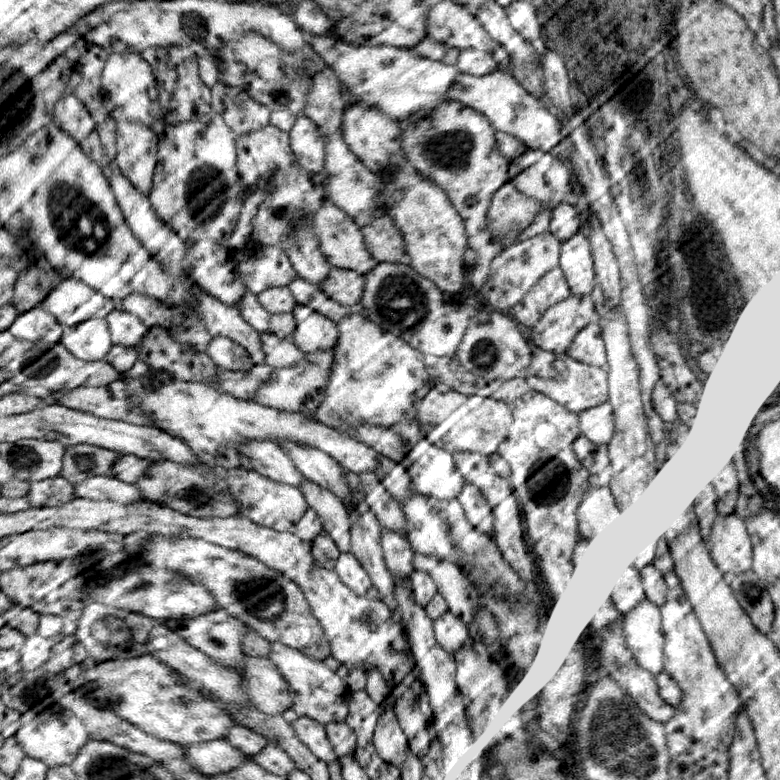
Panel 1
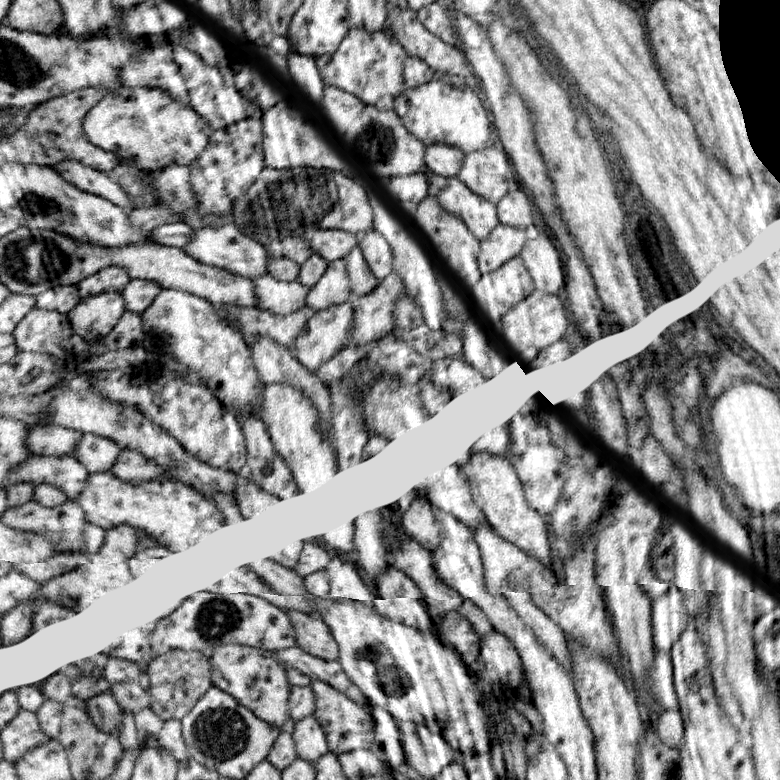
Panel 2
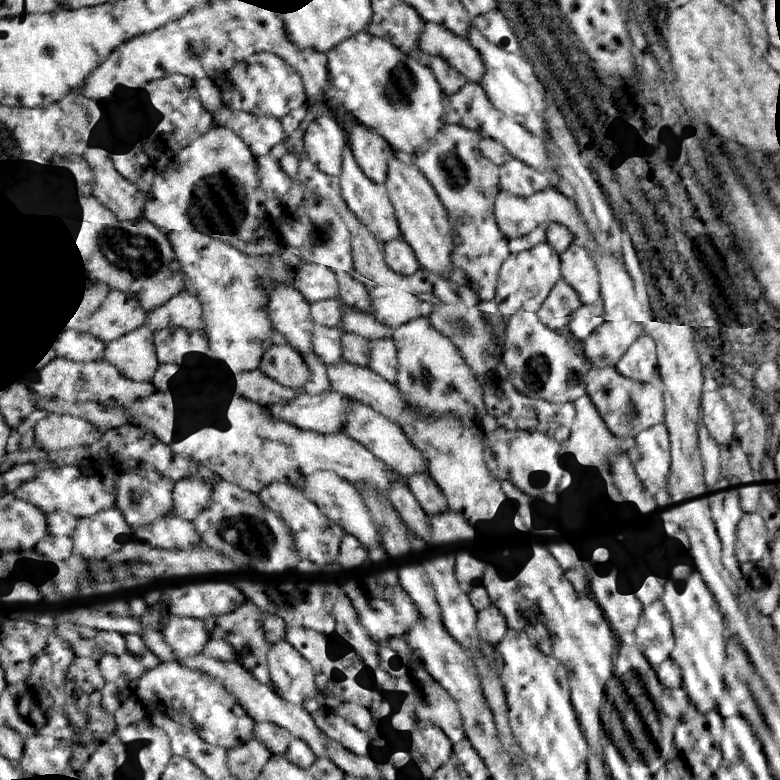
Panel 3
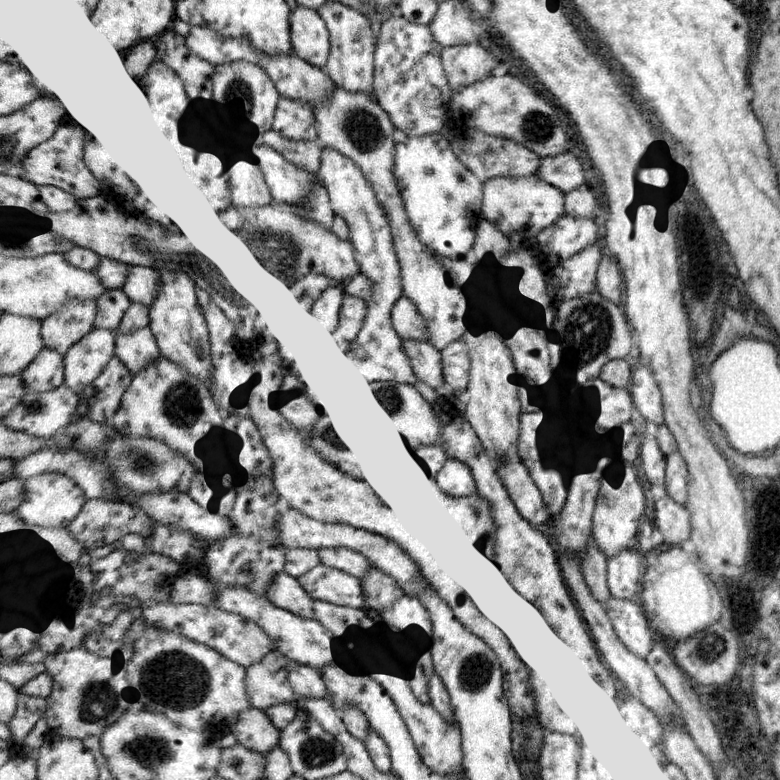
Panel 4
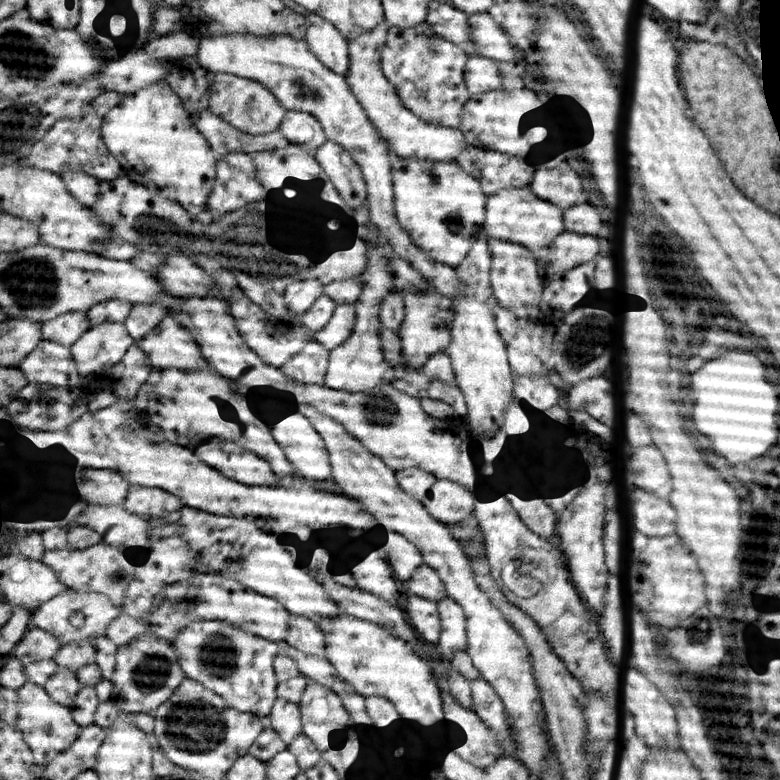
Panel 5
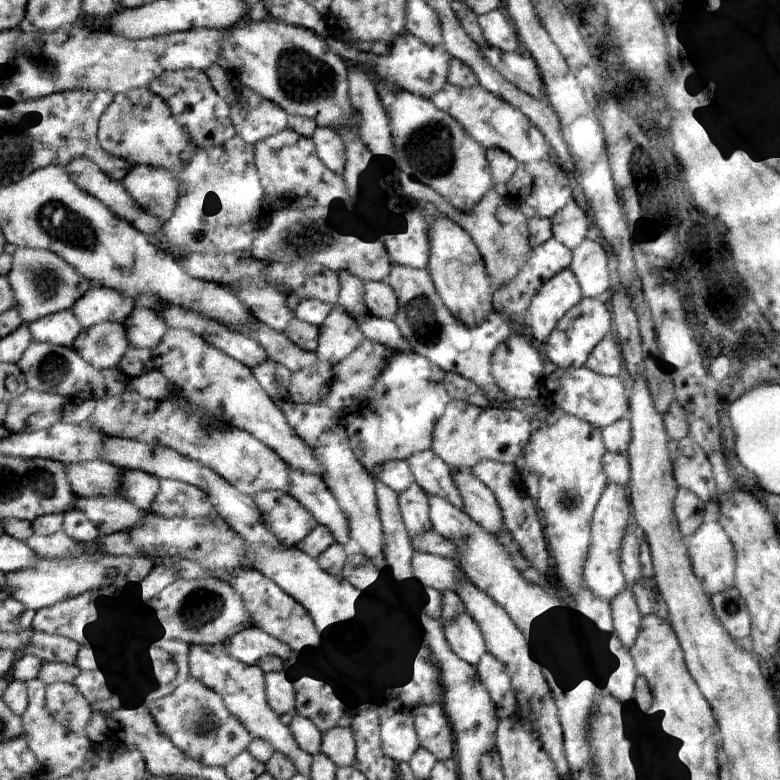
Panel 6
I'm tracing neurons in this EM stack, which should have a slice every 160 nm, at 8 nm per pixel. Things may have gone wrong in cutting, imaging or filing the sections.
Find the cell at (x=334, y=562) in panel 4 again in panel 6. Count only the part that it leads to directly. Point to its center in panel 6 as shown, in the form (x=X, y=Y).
(x=438, y=573)

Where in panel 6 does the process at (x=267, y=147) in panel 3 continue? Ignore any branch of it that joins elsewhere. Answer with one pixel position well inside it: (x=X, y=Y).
(x=255, y=118)

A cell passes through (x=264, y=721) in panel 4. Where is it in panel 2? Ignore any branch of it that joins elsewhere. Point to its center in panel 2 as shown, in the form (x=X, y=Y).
(x=309, y=735)

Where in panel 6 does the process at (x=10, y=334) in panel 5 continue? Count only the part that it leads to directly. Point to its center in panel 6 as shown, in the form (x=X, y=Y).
(x=9, y=349)

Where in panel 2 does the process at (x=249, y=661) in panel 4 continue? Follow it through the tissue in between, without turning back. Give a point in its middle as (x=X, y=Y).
(x=213, y=616)

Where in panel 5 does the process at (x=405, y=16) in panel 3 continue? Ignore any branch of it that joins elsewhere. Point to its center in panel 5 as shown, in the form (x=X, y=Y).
(x=354, y=4)

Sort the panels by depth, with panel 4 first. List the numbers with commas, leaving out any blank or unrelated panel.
4, 5, 2, 6, 1, 3

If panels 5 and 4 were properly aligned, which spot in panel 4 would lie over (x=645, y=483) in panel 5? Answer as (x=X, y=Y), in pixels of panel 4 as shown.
(x=678, y=488)

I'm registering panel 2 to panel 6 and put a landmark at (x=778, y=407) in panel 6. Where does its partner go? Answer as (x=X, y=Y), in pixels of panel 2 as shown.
(x=772, y=427)

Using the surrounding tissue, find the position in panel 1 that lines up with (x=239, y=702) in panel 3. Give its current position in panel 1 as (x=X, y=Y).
(x=193, y=702)

